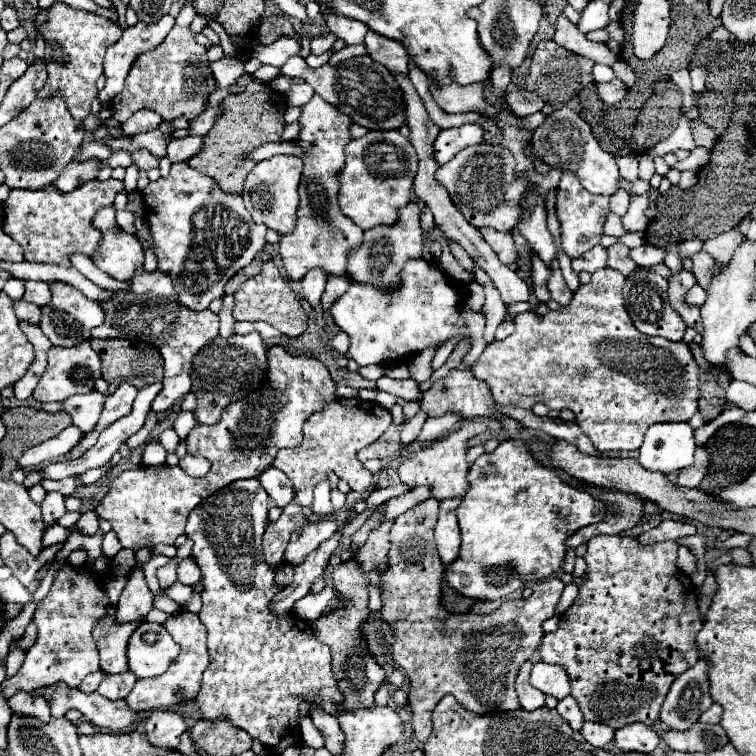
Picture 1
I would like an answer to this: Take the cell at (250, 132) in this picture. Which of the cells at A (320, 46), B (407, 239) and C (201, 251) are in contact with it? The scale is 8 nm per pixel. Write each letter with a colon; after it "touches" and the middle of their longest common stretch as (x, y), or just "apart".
A: apart
B: apart
C: touches (212, 179)

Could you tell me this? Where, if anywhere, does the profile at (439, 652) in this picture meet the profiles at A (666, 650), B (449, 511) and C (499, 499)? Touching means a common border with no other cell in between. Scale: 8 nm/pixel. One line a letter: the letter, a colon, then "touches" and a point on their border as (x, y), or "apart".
A: touches (541, 640)
B: touches (434, 538)
C: touches (543, 580)

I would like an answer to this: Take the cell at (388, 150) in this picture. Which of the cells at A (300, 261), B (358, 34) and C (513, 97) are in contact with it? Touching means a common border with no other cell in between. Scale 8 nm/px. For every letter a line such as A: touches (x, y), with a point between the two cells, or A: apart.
A: touches (338, 190)
B: apart
C: apart

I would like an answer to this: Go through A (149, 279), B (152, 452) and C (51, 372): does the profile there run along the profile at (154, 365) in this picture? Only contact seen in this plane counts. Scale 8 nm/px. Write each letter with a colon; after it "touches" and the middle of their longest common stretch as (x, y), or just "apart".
A: touches (139, 341)
B: apart
C: touches (99, 357)

